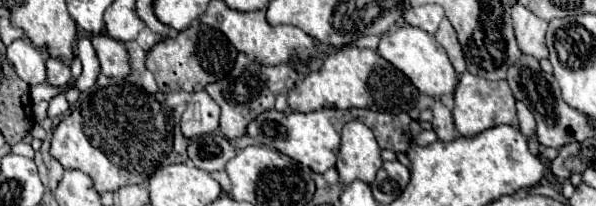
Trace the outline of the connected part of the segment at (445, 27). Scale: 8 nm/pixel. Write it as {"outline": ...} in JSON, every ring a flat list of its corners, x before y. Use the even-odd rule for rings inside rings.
{"outline":[[443,19,443,21,441,21,441,25,439,25,437,33,435,33,435,39,445,47,451,65,453,65,455,71,461,75,467,67,465,67,465,59,463,59,461,45,459,45,459,41,457,41,457,33,455,33,453,25,449,23,449,19]]}

